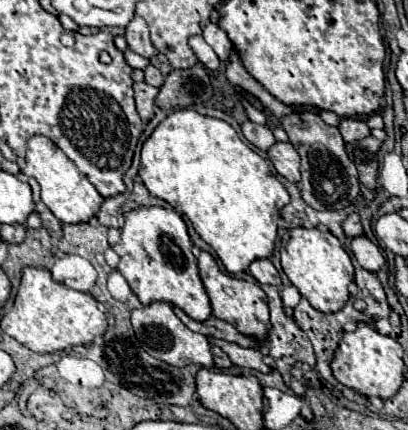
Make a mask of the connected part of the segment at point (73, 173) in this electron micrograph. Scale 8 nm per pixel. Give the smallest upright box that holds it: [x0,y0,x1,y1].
[23,135,103,223]

